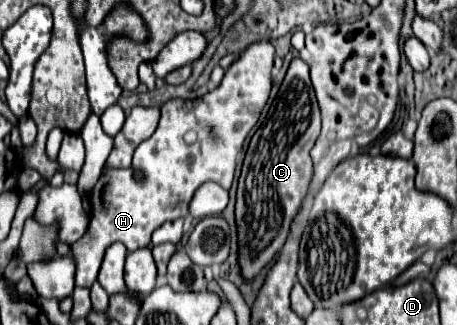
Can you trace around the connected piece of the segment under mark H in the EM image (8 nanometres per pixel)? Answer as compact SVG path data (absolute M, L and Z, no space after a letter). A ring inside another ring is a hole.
M269 41L251 43L231 63L225 71L225 79L215 91L195 101L167 101L161 107L157 131L135 149L133 165L127 169L111 169L100 176L90 194L90 222L89 213L81 207L76 185L64 183L57 189L49 184L43 187L33 217L43 226L57 222L61 225L59 241L69 243L70 252L77 259L75 285L93 285L103 253L111 243L123 243L128 252L145 248L151 243L151 233L163 221L185 217L191 197L203 183L215 181L223 189L231 187L243 141L269 99L273 55L275 47ZM135 169L141 173L139 181L135 179ZM83 235L85 239L81 239Z

